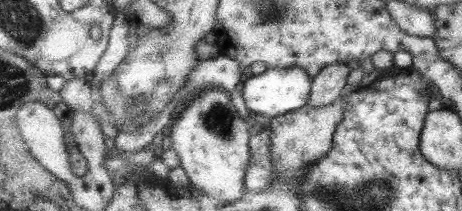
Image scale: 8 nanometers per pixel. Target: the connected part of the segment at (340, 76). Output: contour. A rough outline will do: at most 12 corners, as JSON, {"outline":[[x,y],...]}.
{"outline":[[341,62],[314,79],[310,107],[343,96],[352,69]]}

